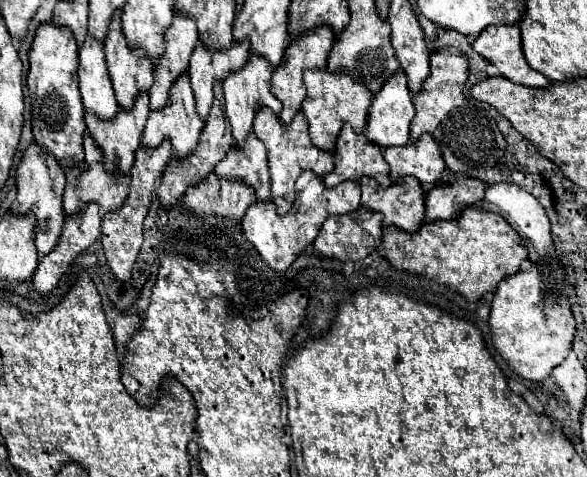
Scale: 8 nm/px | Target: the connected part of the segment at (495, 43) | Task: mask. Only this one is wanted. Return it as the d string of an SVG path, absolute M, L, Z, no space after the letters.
M491 25L475 41L473 49L491 61L499 73L513 83L527 87L547 87L551 81L531 69L521 51L521 33L517 25Z

